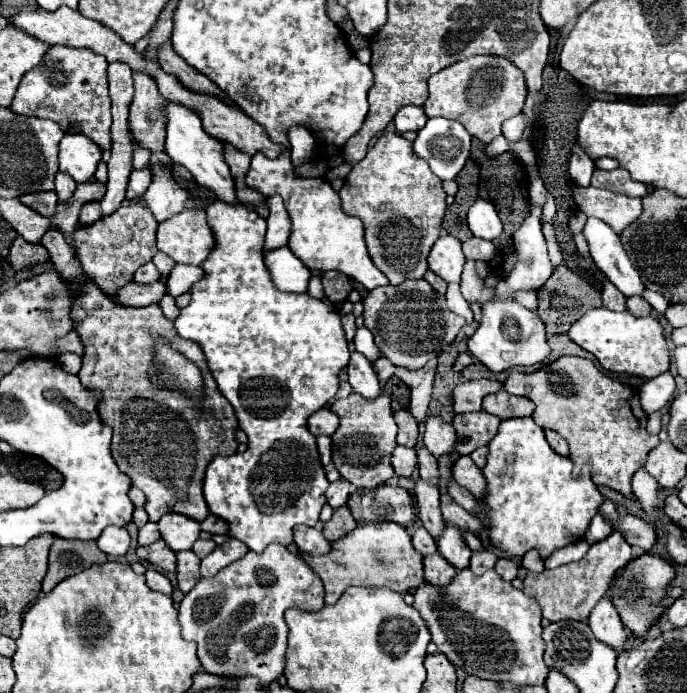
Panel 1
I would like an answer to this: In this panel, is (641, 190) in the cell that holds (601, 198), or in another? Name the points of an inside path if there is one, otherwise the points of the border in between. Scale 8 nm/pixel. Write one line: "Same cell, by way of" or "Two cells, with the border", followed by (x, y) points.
Two cells, with the border (590, 186), (608, 189), (613, 193), (622, 193), (628, 195), (629, 197), (642, 199)

